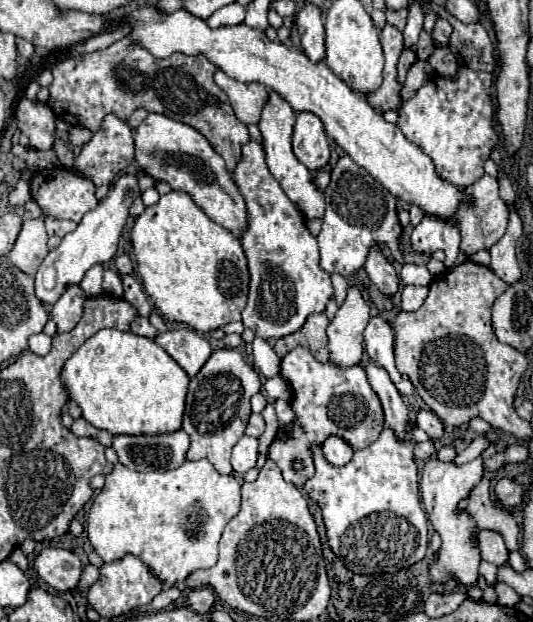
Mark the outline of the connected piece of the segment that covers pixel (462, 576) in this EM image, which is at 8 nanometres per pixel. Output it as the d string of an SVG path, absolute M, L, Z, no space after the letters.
M482 456L468 464L454 464L454 462L440 462L438 458L430 458L420 476L420 492L426 514L434 526L434 530L442 536L442 546L436 560L430 564L430 582L432 584L446 584L450 578L458 580L464 586L472 586L478 580L478 566L480 566L480 548L476 542L478 526L472 514L464 508L460 510L458 504L468 498L470 490L482 480Z

